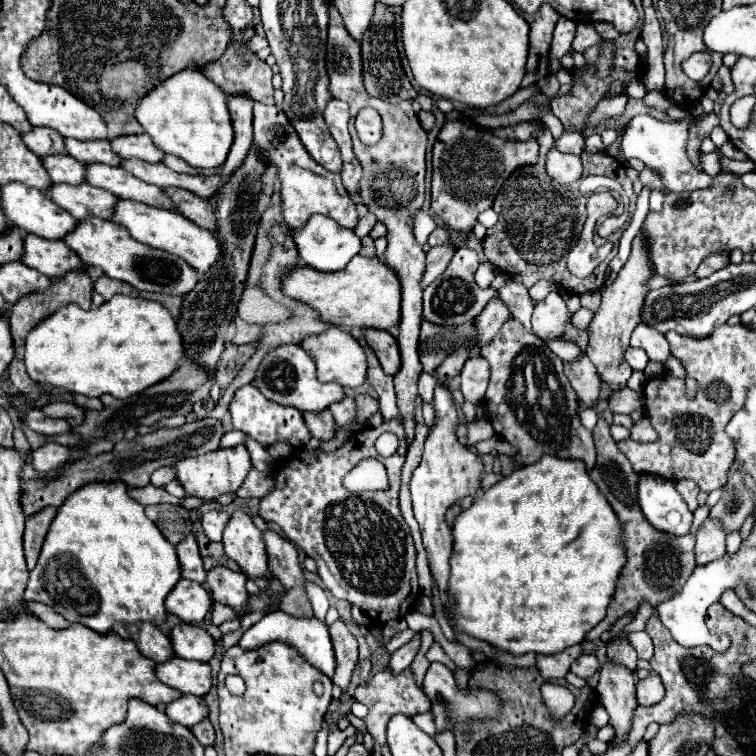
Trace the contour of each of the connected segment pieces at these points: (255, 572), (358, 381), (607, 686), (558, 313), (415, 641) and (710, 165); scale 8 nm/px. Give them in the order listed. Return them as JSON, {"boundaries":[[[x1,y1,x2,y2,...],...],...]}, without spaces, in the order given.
{"boundaries":[[[234,511,226,529,224,529,224,551,230,559,234,559,242,573,250,579,272,579,268,569,266,545,262,539,262,531,252,523,252,519,244,511]],[[330,327,322,335,312,335,302,341,302,349,314,359,318,381,322,383,340,383,342,387,360,387,366,381,366,369,368,361,364,355,362,345,346,331,338,327]],[[606,661,596,693,610,715,612,729,616,731,612,743,624,743,624,739,628,739,628,731,632,729,632,709,638,707,634,697,634,673,622,665]],[[556,291,550,293,544,301,540,301,534,307,532,331,542,341,554,341,554,339,568,341,568,337,566,337,568,323,572,323,572,313,568,311,564,299]],[[414,635,410,643,402,645,398,651,392,653,392,657,390,657,390,669,394,673,400,673,400,671,408,669,412,665,412,661,414,661,418,649,420,649,420,635]],[[716,149,716,151,712,151,712,153,702,153,702,157,700,157,700,161,702,161,702,169,710,175,710,177,714,177,714,175,718,175,720,171,722,171,722,151,720,149]]]}

